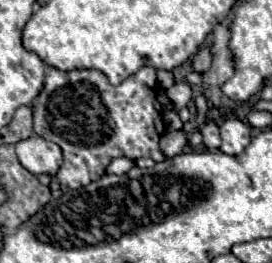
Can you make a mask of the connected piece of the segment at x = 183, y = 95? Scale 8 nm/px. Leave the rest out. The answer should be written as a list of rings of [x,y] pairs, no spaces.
[[[187,81],[175,83],[173,87],[167,89],[167,95],[169,95],[169,99],[173,101],[175,111],[179,111],[179,109],[183,109],[183,107],[191,101],[191,85],[189,85]]]

